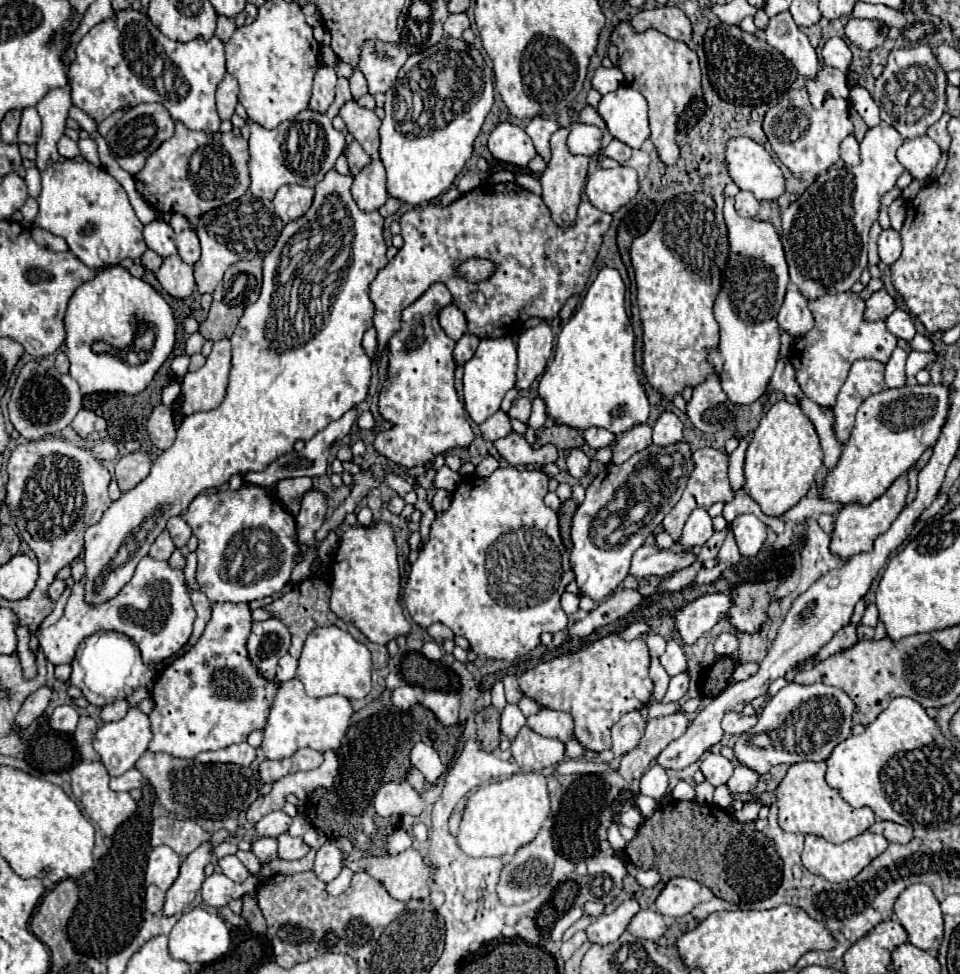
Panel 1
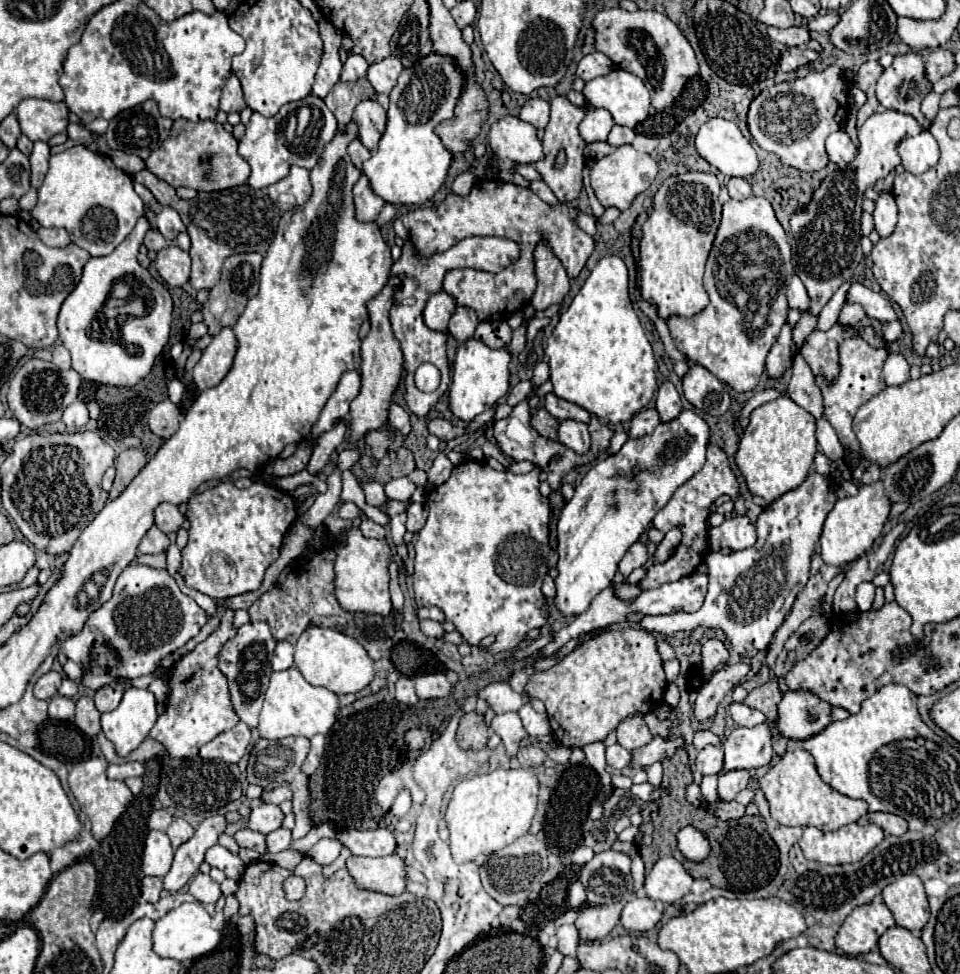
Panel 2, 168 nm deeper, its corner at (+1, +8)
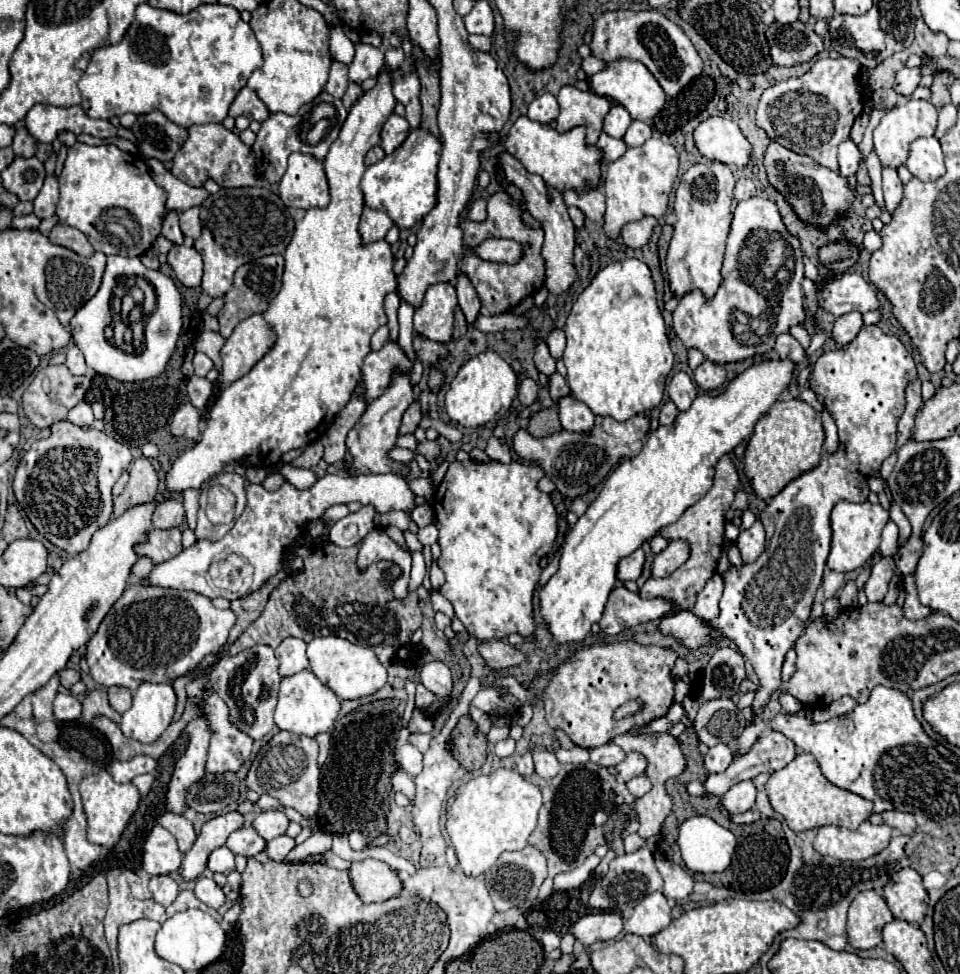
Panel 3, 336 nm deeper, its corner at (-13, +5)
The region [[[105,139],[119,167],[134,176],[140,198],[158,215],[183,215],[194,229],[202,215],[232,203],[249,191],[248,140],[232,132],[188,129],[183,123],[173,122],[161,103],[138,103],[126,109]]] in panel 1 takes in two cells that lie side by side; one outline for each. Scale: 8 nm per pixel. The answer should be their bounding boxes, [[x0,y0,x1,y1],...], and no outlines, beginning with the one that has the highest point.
[[105,103,176,176],[134,122,249,229]]

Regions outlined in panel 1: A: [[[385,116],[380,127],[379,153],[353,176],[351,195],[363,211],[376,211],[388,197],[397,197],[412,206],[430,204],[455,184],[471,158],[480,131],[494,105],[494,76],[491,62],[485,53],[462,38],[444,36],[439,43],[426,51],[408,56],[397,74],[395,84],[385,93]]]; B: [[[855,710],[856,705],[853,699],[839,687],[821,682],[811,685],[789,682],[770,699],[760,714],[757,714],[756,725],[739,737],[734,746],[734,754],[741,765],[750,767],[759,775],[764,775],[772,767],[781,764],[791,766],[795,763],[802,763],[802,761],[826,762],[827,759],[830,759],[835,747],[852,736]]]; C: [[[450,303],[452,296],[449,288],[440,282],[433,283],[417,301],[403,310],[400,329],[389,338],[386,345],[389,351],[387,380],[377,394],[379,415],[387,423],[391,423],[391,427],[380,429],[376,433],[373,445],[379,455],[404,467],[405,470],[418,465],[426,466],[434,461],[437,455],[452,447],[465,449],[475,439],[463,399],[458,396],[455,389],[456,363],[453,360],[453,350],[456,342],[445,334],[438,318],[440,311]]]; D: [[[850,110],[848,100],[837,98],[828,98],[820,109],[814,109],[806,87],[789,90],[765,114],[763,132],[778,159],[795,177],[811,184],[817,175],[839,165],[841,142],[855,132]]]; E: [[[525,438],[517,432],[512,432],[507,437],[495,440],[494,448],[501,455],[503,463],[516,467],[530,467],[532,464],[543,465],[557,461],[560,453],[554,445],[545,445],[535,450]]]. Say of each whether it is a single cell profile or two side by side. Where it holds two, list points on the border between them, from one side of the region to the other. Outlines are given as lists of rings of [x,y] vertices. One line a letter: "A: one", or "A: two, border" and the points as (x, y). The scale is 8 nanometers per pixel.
A: two, border (378, 155), (385, 171), (386, 191), (390, 195)
B: one
C: one
D: one
E: one

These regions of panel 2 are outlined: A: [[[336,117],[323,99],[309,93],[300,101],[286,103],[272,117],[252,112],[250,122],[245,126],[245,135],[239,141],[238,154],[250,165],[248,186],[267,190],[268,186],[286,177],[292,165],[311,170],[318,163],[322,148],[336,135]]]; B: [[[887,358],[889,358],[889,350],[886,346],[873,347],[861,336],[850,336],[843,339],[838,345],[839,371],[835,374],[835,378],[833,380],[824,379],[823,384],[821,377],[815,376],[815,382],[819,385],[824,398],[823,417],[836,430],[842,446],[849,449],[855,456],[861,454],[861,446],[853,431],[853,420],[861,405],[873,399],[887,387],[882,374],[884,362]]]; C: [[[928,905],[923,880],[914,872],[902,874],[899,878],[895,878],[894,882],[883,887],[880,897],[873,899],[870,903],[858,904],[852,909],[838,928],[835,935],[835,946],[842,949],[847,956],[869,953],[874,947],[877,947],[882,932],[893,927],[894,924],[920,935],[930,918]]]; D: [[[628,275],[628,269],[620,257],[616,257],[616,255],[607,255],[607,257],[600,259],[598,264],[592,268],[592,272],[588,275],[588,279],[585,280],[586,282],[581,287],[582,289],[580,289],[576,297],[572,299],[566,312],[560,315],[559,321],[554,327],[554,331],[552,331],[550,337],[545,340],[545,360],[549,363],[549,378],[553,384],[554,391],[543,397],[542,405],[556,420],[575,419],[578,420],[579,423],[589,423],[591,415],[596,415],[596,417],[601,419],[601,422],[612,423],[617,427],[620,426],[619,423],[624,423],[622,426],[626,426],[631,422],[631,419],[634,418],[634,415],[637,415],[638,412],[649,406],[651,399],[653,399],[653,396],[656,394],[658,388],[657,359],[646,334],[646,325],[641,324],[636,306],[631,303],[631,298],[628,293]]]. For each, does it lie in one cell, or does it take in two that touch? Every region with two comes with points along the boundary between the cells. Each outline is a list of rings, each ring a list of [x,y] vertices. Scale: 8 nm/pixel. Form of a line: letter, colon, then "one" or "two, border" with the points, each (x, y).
A: one
B: one
C: two, border (880, 897), (880, 900), (890, 911), (895, 923)
D: two, border (552, 392), (561, 398), (575, 402), (591, 414)

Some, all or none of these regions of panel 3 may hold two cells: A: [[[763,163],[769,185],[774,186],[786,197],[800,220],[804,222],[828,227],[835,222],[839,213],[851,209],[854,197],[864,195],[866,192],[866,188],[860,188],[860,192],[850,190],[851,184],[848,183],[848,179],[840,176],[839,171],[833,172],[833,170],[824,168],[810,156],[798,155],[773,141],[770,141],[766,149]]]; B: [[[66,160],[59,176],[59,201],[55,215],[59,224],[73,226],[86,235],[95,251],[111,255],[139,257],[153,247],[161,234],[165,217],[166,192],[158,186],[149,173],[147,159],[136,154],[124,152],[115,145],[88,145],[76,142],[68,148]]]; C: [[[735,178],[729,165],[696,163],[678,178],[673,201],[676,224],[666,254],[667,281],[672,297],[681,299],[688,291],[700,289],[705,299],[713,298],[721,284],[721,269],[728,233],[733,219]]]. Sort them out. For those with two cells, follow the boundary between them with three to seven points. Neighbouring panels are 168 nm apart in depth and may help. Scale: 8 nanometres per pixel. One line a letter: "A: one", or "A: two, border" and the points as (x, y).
A: one
B: one
C: one

